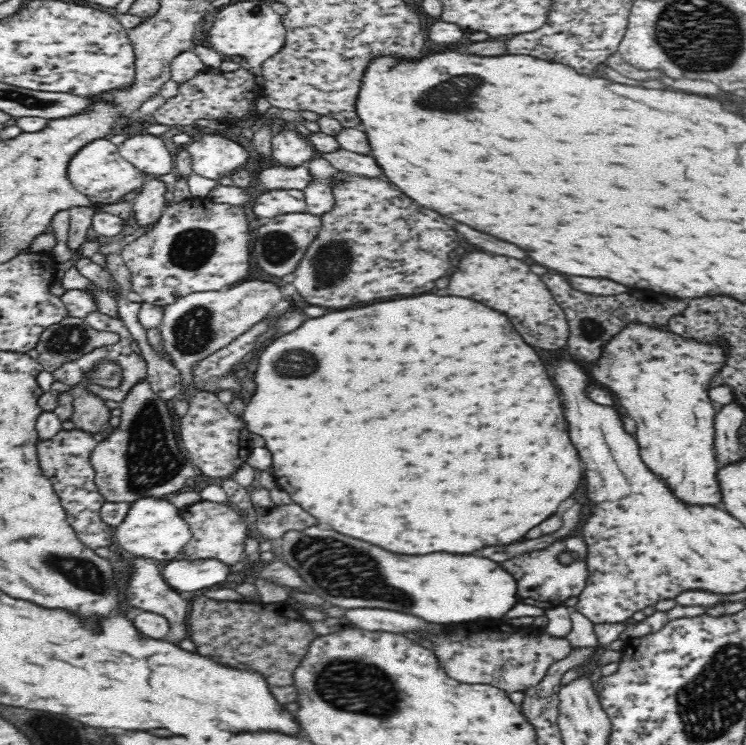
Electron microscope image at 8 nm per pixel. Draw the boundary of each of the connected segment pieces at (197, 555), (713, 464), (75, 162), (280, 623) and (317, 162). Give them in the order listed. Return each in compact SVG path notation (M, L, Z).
M198 501L180 509L182 518L189 524L192 538L184 546L184 554L191 559L218 559L233 565L246 558L245 538L248 537L248 521L228 503Z
M630 324L624 332L618 332L602 347L602 358L592 364L590 372L594 380L608 386L618 402L626 408L636 424L636 436L640 457L654 475L662 477L677 499L690 505L720 506L721 488L717 481L719 462L715 449L715 416L718 406L708 398L710 380L725 363L725 352L716 343L698 342L675 335L667 328L646 324Z
M104 138L90 141L90 144L86 144L74 155L68 164L67 177L79 193L97 206L114 204L122 200L126 194L138 190L145 182L145 174L130 161L122 158L119 146Z
M201 594L200 598L192 602L187 624L190 628L190 638L198 646L198 652L202 656L210 656L212 660L218 660L220 664L230 664L234 668L256 670L264 676L272 696L280 704L294 702L297 691L293 685L293 670L296 664L301 663L302 657L308 652L309 644L317 635L310 627L310 623L302 619L300 611L283 601L279 603L218 601Z
M320 156L309 160L305 166L311 174L311 181L306 188L303 188L307 204L306 212L322 216L335 203L332 182L344 176L344 173Z

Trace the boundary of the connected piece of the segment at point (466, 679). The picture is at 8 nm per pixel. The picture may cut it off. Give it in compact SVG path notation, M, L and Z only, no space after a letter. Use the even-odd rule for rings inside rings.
M502 623L490 632L474 632L470 628L448 630L448 634L417 634L434 642L434 652L444 666L446 674L458 682L469 685L494 685L507 693L525 692L536 686L555 662L566 658L573 646L566 637L548 635L545 630L517 630L510 624Z

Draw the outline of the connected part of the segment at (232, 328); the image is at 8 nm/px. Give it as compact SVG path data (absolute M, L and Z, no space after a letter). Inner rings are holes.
M248 280L220 291L194 292L181 296L163 307L162 325L159 326L163 346L182 375L182 386L188 386L186 395L193 392L194 364L224 348L254 324L262 322L280 300L282 292L276 284Z

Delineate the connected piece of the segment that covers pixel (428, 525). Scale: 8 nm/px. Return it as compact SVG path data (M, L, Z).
M422 294L422 296L414 296L414 298L402 298L402 300L388 300L388 302L380 302L380 304L372 304L372 306L362 306L362 308L346 308L346 310L334 310L328 312L320 318L310 318L306 320L300 328L296 328L290 334L284 334L282 338L274 340L274 342L266 345L262 354L260 354L260 363L254 373L253 379L256 382L256 390L251 394L250 400L245 404L243 419L248 424L247 428L250 432L262 436L266 440L268 450L272 452L274 464L272 464L272 472L275 481L280 489L290 495L293 502L299 504L308 514L311 514L324 524L330 524L332 530L338 530L346 536L358 538L358 540L366 540L370 544L376 544L380 548L386 548L390 552L398 552L398 554L430 554L430 552L450 552L450 554L472 554L474 550L480 550L484 546L496 546L496 544L512 544L518 542L526 536L526 532L530 528L534 528L536 524L544 522L548 516L552 516L558 506L570 498L570 494L574 494L574 490L578 488L580 480L582 480L582 462L580 456L576 452L576 448L570 442L568 436L568 424L562 416L562 406L560 406L560 398L558 392L552 384L552 380L546 374L546 368L540 360L540 356L536 354L536 350L532 346L528 346L520 334L514 330L514 326L510 324L510 320L500 314L494 312L492 308L478 304L476 300L468 300L462 296L436 296L436 294Z

